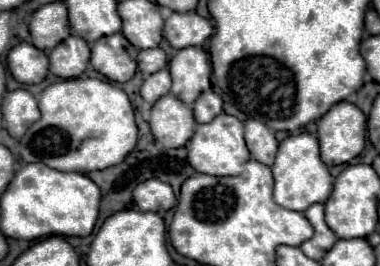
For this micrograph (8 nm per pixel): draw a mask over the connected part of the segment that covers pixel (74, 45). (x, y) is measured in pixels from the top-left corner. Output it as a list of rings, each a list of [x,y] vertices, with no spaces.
[[[70,35],[66,41],[62,41],[50,51],[50,71],[62,79],[80,77],[88,61],[90,61],[90,47],[78,35]]]

